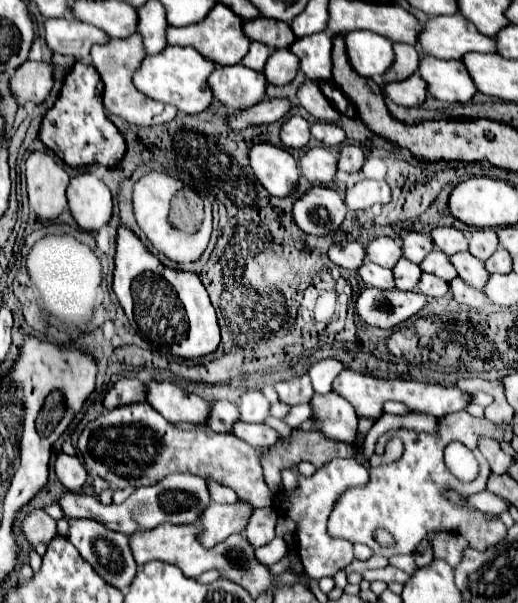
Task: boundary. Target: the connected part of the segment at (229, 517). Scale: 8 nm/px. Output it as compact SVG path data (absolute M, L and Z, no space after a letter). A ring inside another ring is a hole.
M238 499L232 505L212 503L212 507L208 507L208 511L204 511L200 517L200 525L204 527L200 541L204 541L204 547L214 547L228 535L242 533L248 525L248 519L252 517L252 509L254 507L244 499Z

